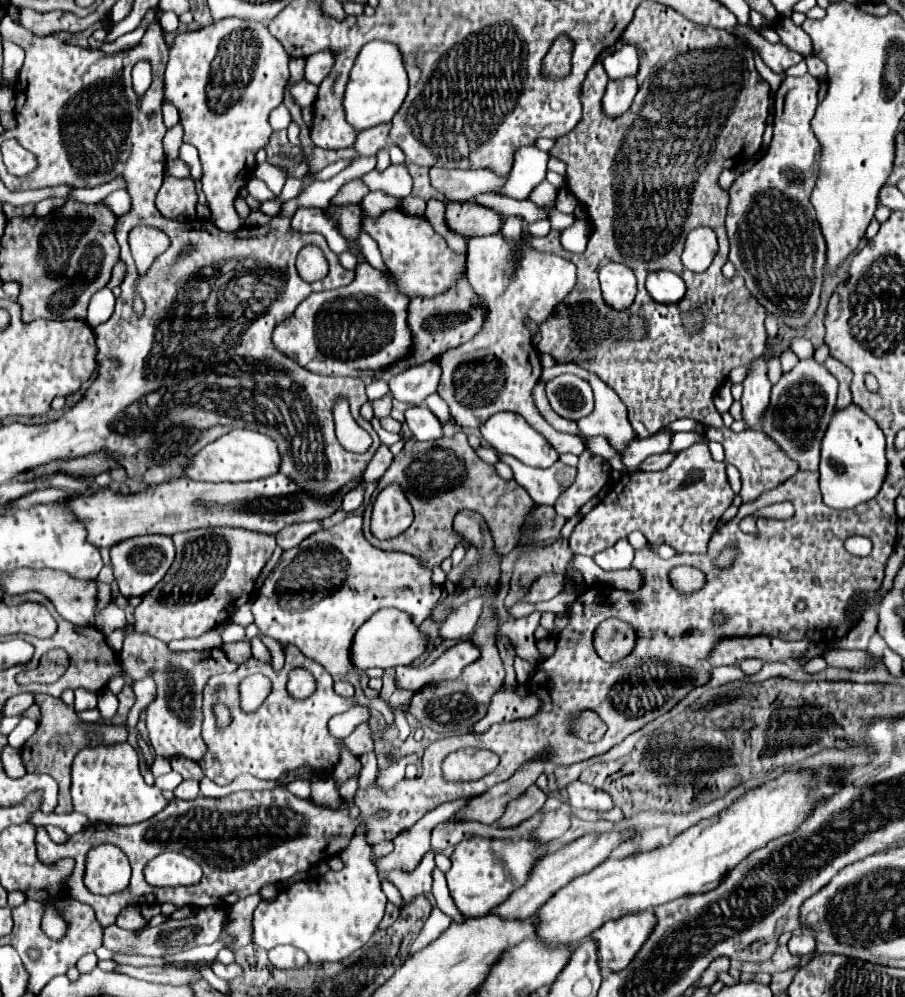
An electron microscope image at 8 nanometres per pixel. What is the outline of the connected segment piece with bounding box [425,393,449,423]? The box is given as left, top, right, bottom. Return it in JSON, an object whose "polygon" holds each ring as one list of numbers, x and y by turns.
{"polygon":[[437,393,429,395,429,397,425,399,425,405,441,419,441,423,447,423,447,419,449,419,449,407,447,407,447,403,445,403]]}

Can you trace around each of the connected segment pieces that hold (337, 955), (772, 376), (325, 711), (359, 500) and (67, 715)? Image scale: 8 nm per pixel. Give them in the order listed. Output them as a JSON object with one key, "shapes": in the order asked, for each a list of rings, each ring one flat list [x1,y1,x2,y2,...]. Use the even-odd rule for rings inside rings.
{"shapes":[[[361,823,357,831,351,837,351,843,347,849,341,853,345,867,341,871,329,871,323,877,315,879,305,879,293,885,287,885,273,901,261,901,255,917,253,917,253,943,271,949,277,945,293,945,299,947,301,951,307,953,311,963,325,963,325,961,341,961,361,949,377,931,383,913,385,913,385,903,387,897,381,889,381,877,371,863,371,847,367,843,367,825]],[[776,354,768,358,768,377,771,384,774,385,782,375,780,357]],[[283,647,283,653,285,653,285,665,281,671,275,671,271,661,261,661,261,659,251,657,241,665,241,669,237,669,229,677,225,677,213,685,209,683,205,687,205,693,203,693,203,717,205,719,203,719,201,735,207,745,207,753,199,761,199,765,213,783,229,785,233,779,237,779,243,773,249,773,259,779,277,781,283,773,295,771,299,767,309,767,313,773,329,775,339,765,341,749,347,749,355,757,359,757,367,751,373,751,369,723,357,725,355,731,345,739,333,737,327,727,327,723,333,715,349,711,351,707,357,705,357,701,353,697,337,695,333,689,331,675,317,661,301,655,301,651,297,651,295,647],[293,667,305,667,315,675,315,679,319,679,317,691,303,701,291,699,285,689,285,681,287,681,285,673,289,673],[253,673,267,675,273,683,273,689,257,711,245,713,241,709,239,685,247,675,253,675],[215,705,225,705,231,713,231,723,223,729,217,727,217,721,215,721,217,717,213,713]],[[365,481,357,483,357,485,343,497,343,501,341,501,341,509,343,509,343,511,355,511,355,509,359,509,359,507,363,505,365,485,367,485]],[[35,695,35,703,41,707,43,719,39,721,37,735,33,735,33,739,29,739,21,747,23,765,25,765,27,773,47,773,59,783,59,803,55,807,55,813,59,813,59,815,73,813,73,803,69,799,69,779,71,779,73,757,85,747,115,743,115,725,83,723,77,719,77,715,71,707,67,707,61,699,55,699,49,695]]]}

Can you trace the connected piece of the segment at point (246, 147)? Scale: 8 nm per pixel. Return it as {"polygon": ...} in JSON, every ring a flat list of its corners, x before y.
{"polygon":[[235,17,215,21,193,33,181,33,175,37,171,47,171,61,165,69,165,99,179,109,181,125,185,129,183,141,191,143,199,151,203,165,201,183,211,209,211,221,221,231,235,233,245,227,243,219,233,207,233,201,239,195,239,189,253,175,255,153,267,145,273,131,269,125,269,113,283,101,283,91,289,81,287,63,289,55,263,23]]}

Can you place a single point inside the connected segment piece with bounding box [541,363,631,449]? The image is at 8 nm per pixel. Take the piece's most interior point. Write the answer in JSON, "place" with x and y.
{"place":[609,419]}

